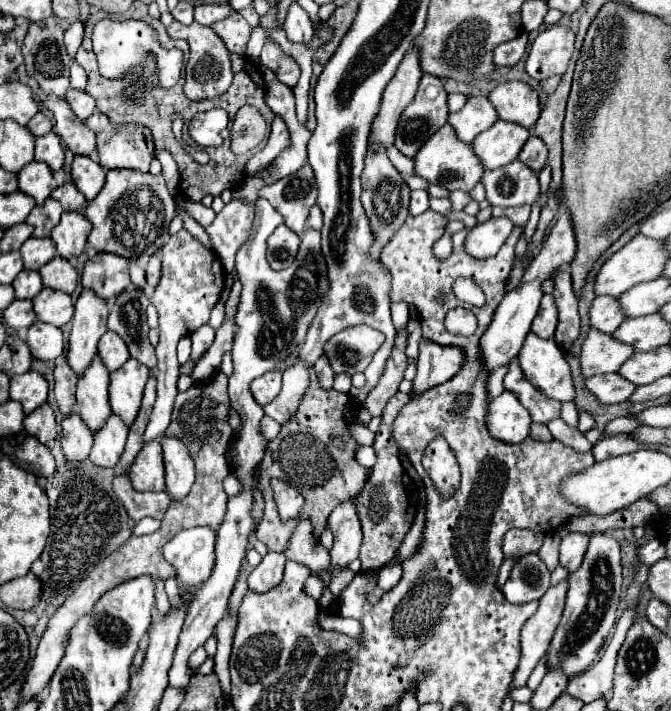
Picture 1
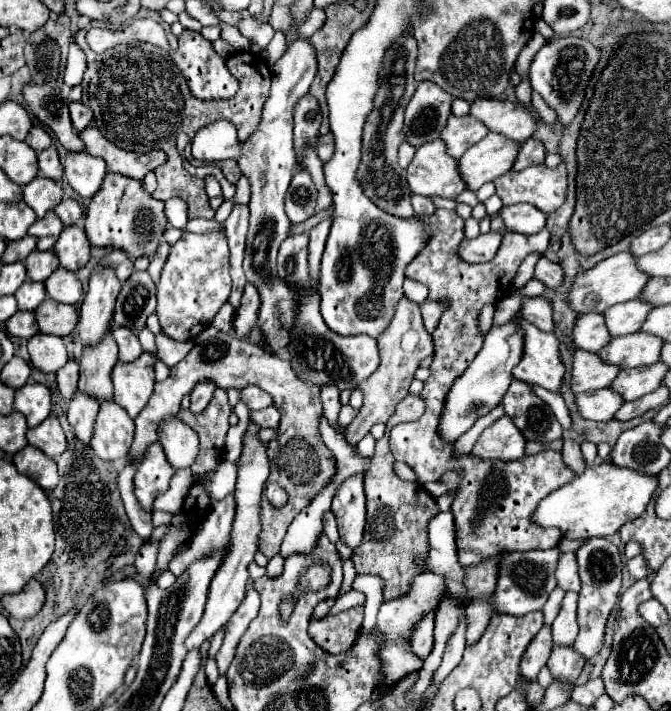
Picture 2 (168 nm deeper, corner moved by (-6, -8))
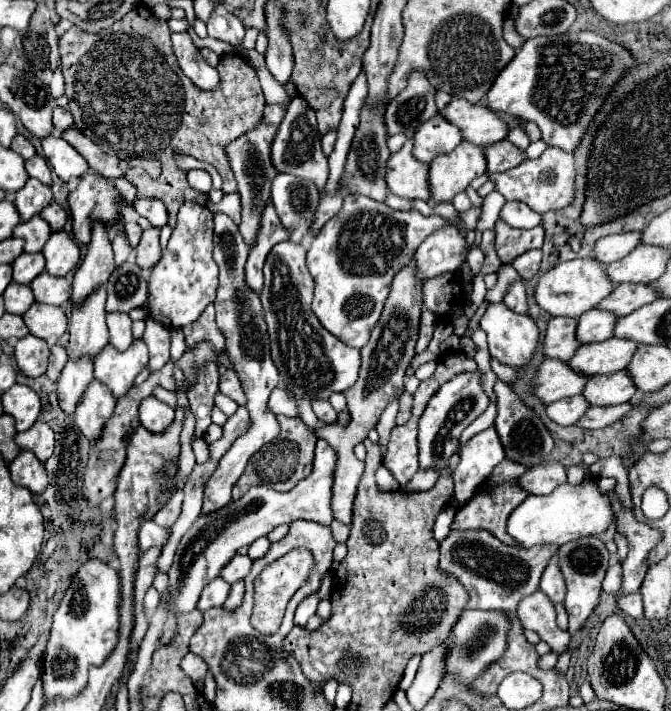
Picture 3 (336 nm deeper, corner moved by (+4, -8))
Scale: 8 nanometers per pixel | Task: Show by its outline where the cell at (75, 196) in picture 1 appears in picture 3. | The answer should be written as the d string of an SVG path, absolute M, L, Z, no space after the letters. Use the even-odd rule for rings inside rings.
M53 201L49 203L43 211L41 211L41 217L51 225L51 231L61 231L65 221L67 221L67 213Z

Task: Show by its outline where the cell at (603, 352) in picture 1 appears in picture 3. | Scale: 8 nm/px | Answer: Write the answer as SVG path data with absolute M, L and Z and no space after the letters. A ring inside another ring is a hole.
M545 359L539 367L539 375L533 385L533 393L543 403L553 403L565 397L579 395L585 389L585 375L577 375L565 361L559 359Z

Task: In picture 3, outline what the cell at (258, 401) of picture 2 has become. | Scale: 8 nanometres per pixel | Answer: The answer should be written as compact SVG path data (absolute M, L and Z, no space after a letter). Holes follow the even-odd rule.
M227 369L227 371L221 375L221 381L219 381L219 391L221 391L223 395L231 397L237 405L245 407L247 397L245 397L245 391L243 391L241 381L239 381L239 377L237 377L237 373L235 373L235 371L229 371L229 369Z

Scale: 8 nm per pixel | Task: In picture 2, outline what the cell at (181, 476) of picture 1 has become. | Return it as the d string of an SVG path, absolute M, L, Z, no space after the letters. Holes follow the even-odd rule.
M177 415L167 417L167 421L159 425L159 443L163 445L167 459L175 469L193 465L199 449L199 439L197 433L187 423L179 421Z

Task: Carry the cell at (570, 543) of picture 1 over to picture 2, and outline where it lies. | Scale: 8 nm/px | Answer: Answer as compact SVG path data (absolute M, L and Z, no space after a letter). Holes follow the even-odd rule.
M563 553L561 555L561 559L557 563L555 579L557 579L557 587L561 587L563 591L579 591L581 589L575 553Z

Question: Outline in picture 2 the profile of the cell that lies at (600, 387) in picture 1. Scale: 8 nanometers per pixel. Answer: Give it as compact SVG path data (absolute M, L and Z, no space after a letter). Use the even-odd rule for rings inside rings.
M599 389L599 391L587 391L579 393L575 397L579 413L589 421L609 421L617 409L623 405L623 399L619 395L615 397L613 389Z

